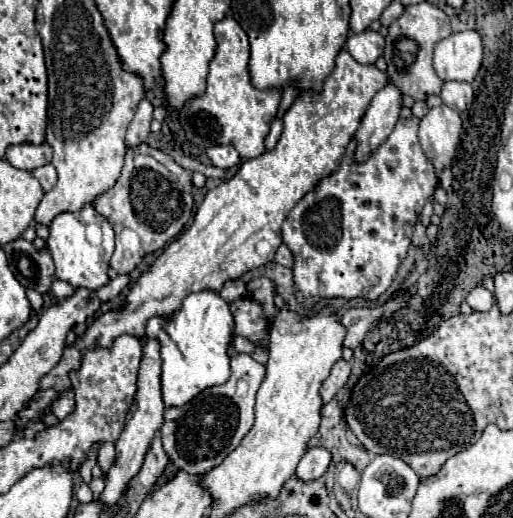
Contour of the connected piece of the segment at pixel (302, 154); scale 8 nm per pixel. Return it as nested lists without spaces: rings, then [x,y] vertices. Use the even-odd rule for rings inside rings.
[[[339,51],[337,59],[335,59],[335,69],[331,71],[331,75],[323,81],[321,91],[315,89],[305,89],[301,91],[301,95],[295,99],[295,103],[289,107],[289,111],[283,117],[283,133],[277,141],[277,145],[271,151],[265,151],[259,157],[253,159],[245,159],[239,167],[239,171],[231,177],[231,181],[221,183],[219,187],[211,189],[203,203],[199,205],[193,225],[183,233],[183,237],[177,237],[159,257],[157,261],[149,267],[147,273],[143,273],[131,287],[131,293],[127,295],[127,305],[121,313],[117,311],[109,311],[105,315],[101,315],[99,319],[95,319],[95,323],[91,327],[87,327],[85,335],[81,335],[77,339],[77,343],[71,347],[67,347],[63,351],[61,361],[41,379],[39,383],[39,391],[35,393],[35,397],[31,399],[31,403],[19,411],[17,415],[17,427],[23,427],[29,419],[37,419],[39,413],[47,411],[47,403],[57,395],[59,387],[69,389],[69,377],[67,373],[71,369],[79,367],[81,361],[81,349],[83,347],[93,347],[93,345],[101,345],[101,347],[111,347],[113,339],[129,333],[129,335],[143,335],[145,333],[145,323],[149,317],[159,315],[171,315],[175,311],[179,311],[179,307],[183,305],[183,299],[189,293],[195,291],[219,291],[221,285],[229,279],[229,277],[241,277],[241,273],[255,269],[259,265],[265,265],[267,261],[273,261],[277,247],[283,243],[281,241],[281,223],[285,221],[287,213],[291,211],[291,207],[307,193],[311,191],[311,187],[315,187],[315,183],[319,183],[319,179],[323,175],[329,175],[331,171],[335,171],[341,163],[343,151],[347,147],[347,143],[353,139],[365,109],[369,107],[373,95],[383,89],[387,85],[387,75],[381,73],[375,65],[361,65],[357,63],[349,51]]]

